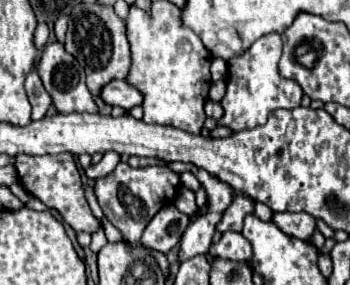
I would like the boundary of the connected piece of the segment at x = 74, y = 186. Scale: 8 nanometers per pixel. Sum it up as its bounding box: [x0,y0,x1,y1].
[16,153,100,233]

